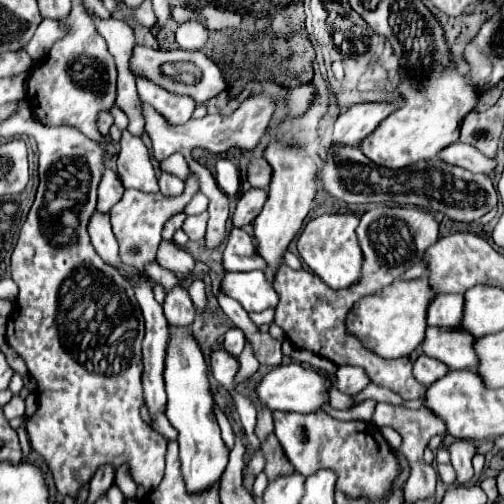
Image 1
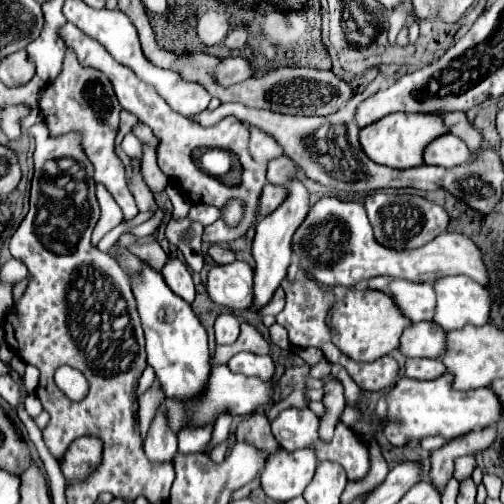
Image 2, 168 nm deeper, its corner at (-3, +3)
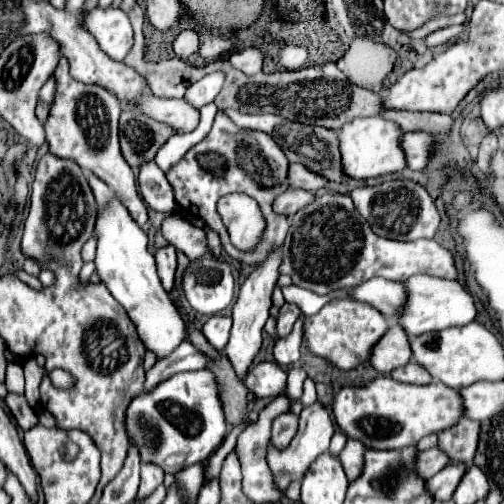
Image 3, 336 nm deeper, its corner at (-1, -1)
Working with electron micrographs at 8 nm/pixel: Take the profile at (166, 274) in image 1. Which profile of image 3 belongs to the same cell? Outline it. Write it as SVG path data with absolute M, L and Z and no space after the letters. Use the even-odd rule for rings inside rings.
M64 57L60 59L54 75L58 79L58 87L54 95L54 105L44 123L50 153L62 159L76 161L82 169L92 171L100 179L112 175L106 179L108 185L112 185L116 197L128 209L136 223L143 226L148 220L148 207L136 189L136 177L122 157L118 143L118 117L122 113L120 101L114 97L114 93L100 85L86 85L72 79L68 61Z

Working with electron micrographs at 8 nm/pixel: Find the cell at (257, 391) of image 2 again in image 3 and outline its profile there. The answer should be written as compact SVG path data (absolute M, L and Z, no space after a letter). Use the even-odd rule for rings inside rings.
M208 369L178 373L156 385L152 393L136 395L126 409L124 423L130 445L138 445L140 461L160 465L164 473L178 473L188 465L206 461L226 435L218 385Z

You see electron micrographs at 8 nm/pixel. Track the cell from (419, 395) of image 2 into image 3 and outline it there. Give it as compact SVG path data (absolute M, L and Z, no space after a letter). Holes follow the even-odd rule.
M376 377L362 387L342 387L332 399L336 427L348 437L362 441L366 449L402 449L416 445L424 435L440 433L462 417L458 391L442 385L406 385L390 377Z

